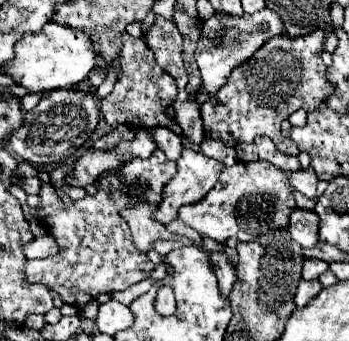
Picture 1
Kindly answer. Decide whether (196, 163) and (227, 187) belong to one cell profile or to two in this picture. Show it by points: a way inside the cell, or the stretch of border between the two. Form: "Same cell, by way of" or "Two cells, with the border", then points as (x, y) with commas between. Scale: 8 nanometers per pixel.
Two cells, with the border (178, 218), (178, 212), (181, 207), (197, 204), (207, 196), (209, 191), (215, 188), (226, 166)

